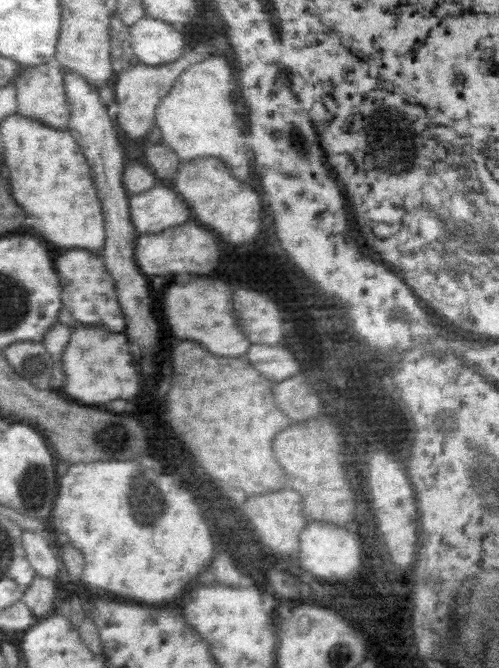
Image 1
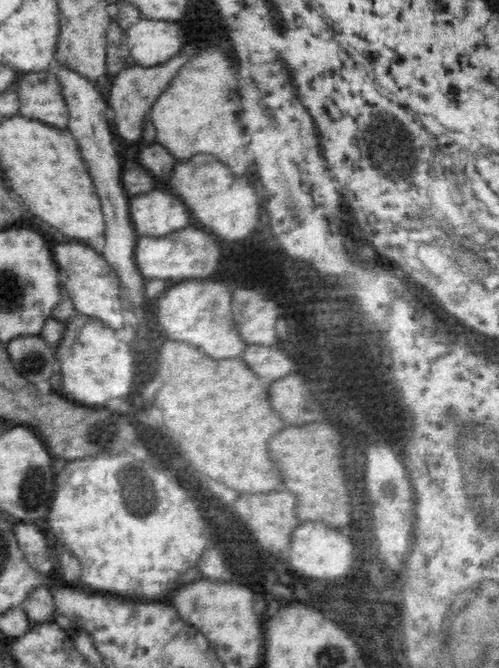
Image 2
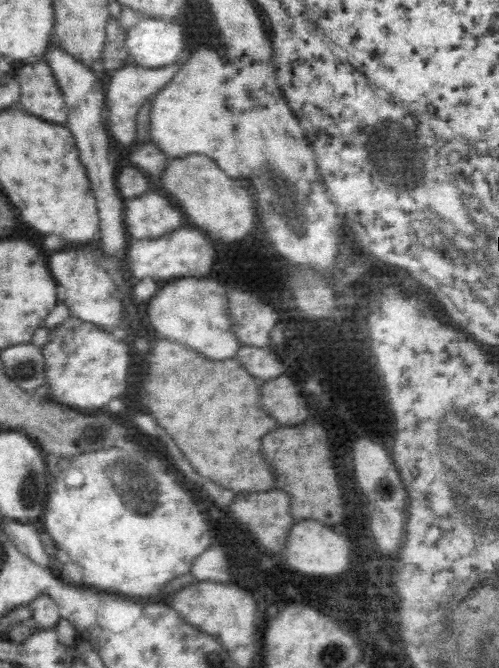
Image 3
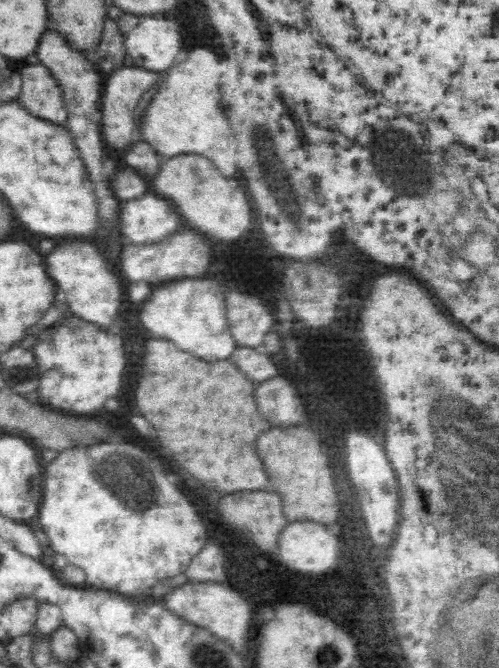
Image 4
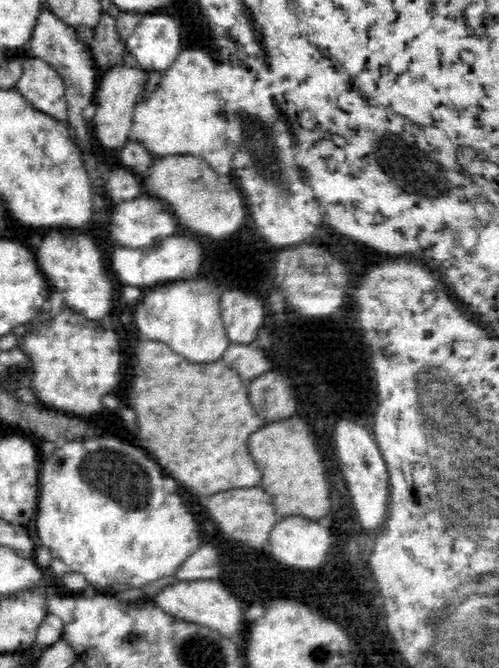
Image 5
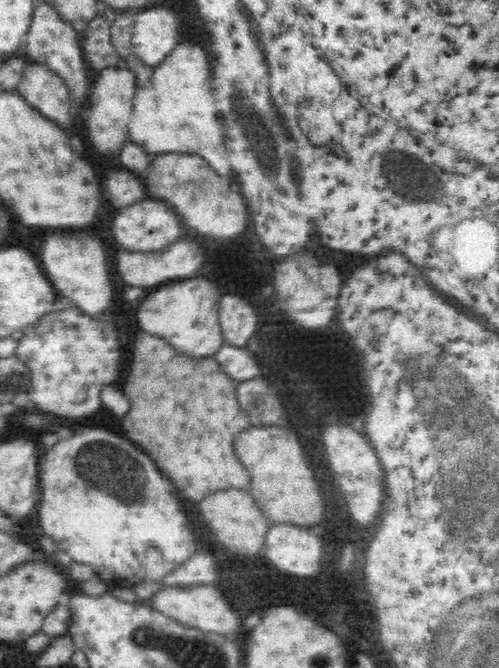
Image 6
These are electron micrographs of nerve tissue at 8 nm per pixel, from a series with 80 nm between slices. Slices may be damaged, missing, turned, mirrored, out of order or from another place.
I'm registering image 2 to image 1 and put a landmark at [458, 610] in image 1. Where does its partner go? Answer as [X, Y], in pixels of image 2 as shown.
[455, 622]

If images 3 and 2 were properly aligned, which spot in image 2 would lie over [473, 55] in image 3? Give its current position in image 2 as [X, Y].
[463, 62]

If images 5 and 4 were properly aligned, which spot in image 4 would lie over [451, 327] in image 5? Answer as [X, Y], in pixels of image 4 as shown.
[442, 331]

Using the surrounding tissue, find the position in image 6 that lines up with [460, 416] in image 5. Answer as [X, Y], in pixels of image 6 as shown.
[467, 414]

